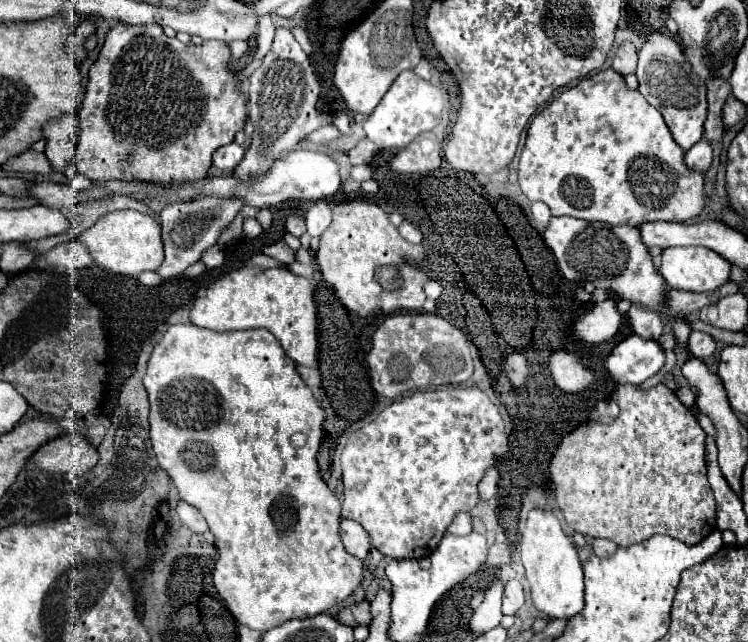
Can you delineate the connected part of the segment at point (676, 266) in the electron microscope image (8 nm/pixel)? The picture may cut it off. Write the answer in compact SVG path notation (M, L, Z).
M668 247L662 253L660 273L664 275L666 283L672 289L692 291L692 293L716 291L726 281L730 281L730 271L732 271L732 265L724 257L720 257L716 251L706 247Z

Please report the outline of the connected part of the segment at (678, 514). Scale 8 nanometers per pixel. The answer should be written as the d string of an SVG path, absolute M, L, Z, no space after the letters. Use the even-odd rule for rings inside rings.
M658 383L650 389L642 389L638 385L620 385L616 391L616 403L620 407L620 415L612 421L612 423L596 423L596 421L588 421L584 425L580 425L574 433L566 435L566 439L562 439L560 447L556 449L552 461L550 461L550 473L552 473L552 483L558 483L558 487L554 489L556 501L564 513L566 523L582 535L588 535L592 539L610 539L614 541L618 547L628 547L628 545L636 545L642 543L646 539L650 539L652 535L660 533L660 535L670 535L686 545L696 545L700 543L706 535L710 535L710 531L716 529L716 501L712 495L712 489L708 485L706 479L706 465L704 465L704 439L706 433L702 431L702 427L698 425L698 421L688 413L688 409L678 401L676 393L672 389L668 389L664 383Z

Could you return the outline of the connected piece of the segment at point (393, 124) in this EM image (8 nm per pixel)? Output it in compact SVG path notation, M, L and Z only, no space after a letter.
M402 71L388 93L382 97L374 113L364 121L366 137L380 149L402 149L414 137L424 131L432 131L440 123L442 107L442 91L436 85L432 85L430 81L422 81L418 75L414 75L414 71Z

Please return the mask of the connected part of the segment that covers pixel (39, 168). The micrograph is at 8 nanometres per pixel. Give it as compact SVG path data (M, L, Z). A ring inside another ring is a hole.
M24 151L22 155L8 159L4 169L6 171L22 171L22 173L38 173L38 175L54 173L46 155L44 153L34 153L34 151Z

